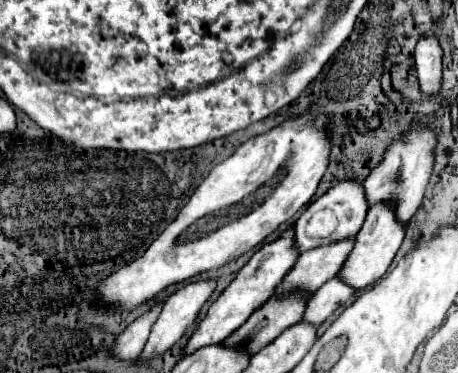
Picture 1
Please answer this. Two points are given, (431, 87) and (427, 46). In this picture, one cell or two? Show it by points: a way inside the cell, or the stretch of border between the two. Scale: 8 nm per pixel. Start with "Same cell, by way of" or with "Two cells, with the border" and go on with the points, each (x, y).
Same cell, by way of (428, 67)

